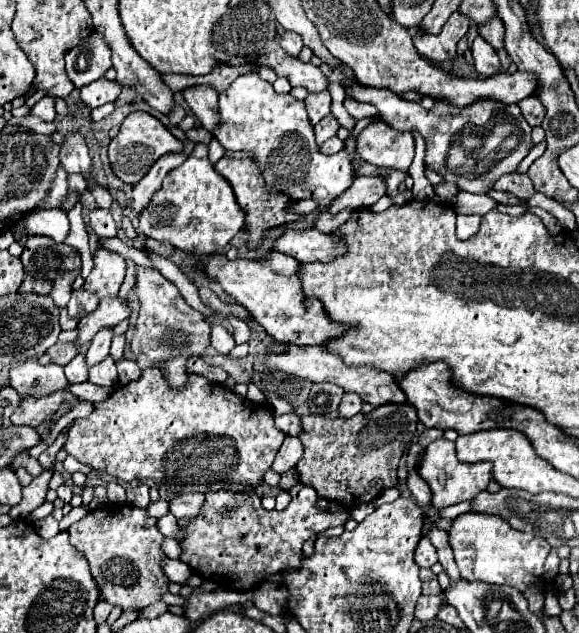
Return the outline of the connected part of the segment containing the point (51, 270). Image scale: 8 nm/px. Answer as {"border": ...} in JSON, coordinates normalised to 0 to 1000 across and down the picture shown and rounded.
{"border":[[[50,373],[36,401],[36,414],[47,433],[78,436],[88,442],[95,442],[98,433],[140,423],[133,395],[116,385],[102,385],[85,373]]]}

